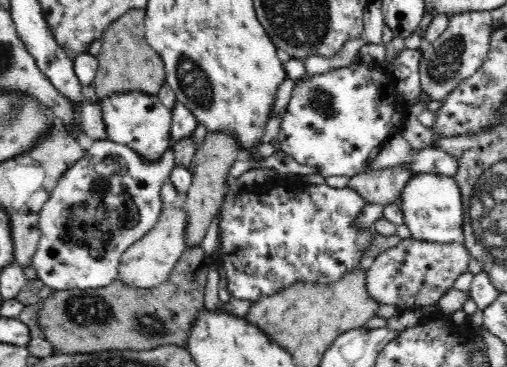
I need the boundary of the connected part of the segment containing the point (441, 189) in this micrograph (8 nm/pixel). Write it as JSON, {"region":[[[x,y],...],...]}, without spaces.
{"region":[[[433,172],[411,174],[402,188],[398,200],[402,209],[402,220],[410,231],[410,236],[428,242],[463,242],[463,200],[461,188],[456,179]]]}

